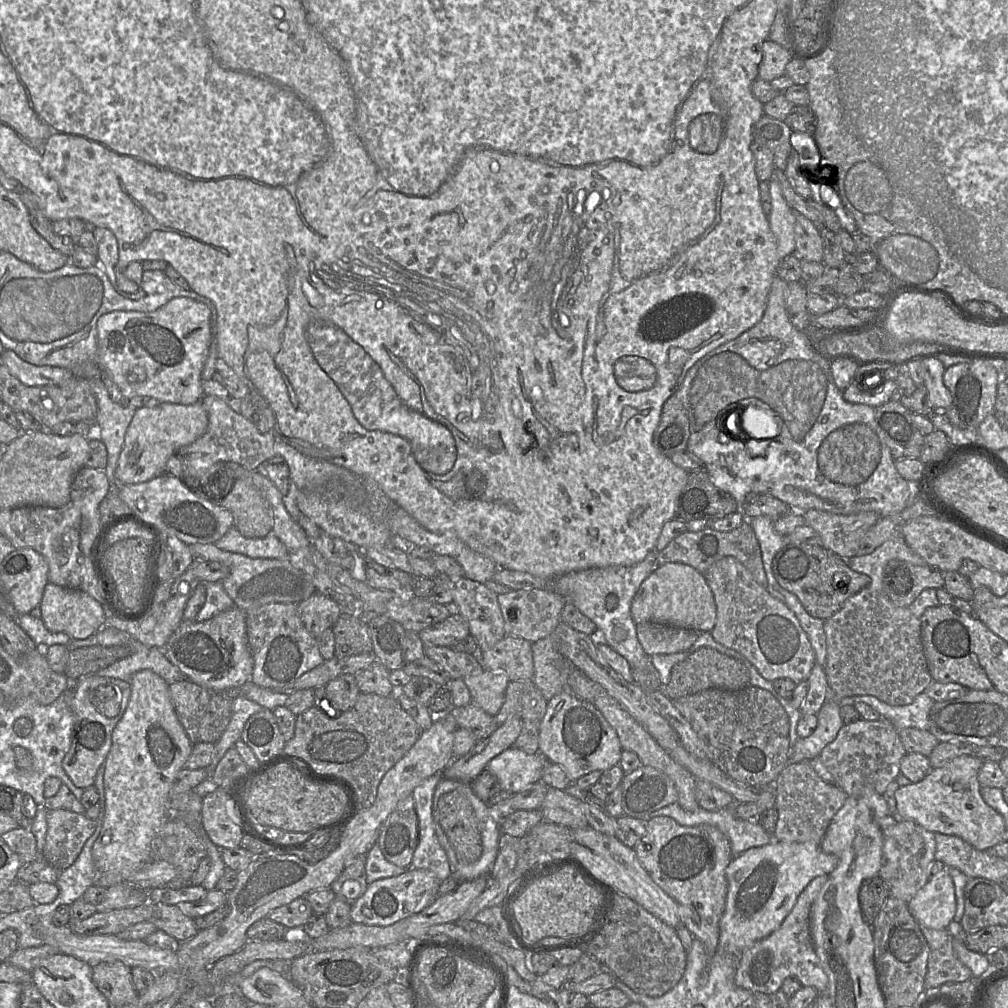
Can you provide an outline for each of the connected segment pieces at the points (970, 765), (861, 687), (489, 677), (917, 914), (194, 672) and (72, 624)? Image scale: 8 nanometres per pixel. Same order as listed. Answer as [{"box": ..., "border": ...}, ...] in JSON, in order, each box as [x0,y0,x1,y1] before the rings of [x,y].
[{"box":[894,756,1006,851],"border":[[[959,756],[942,767],[931,768],[920,782],[899,787],[894,794],[898,818],[911,820],[932,833],[958,836],[981,851],[992,849],[1006,826],[1003,816],[981,796],[978,774],[982,765],[981,758]]]},{"box":[823,588,933,706],"border":[[[863,588],[855,595],[849,597],[842,608],[830,618],[824,620],[823,628],[826,637],[826,663],[824,671],[830,692],[841,703],[845,703],[853,696],[874,696],[891,706],[905,706],[911,704],[914,699],[933,682],[929,673],[924,648],[921,638],[921,621],[916,618],[909,607],[900,607],[890,601],[882,592],[875,592],[869,588]]]},{"box":[463,669,509,717],"border":[[[483,669],[463,680],[470,691],[471,702],[495,717],[504,703],[509,678],[504,673]]]},{"box":[908,870,956,929],"border":[[[948,870],[932,876],[908,903],[918,924],[947,929],[956,912],[955,887]]]},{"box":[163,606,254,693],"border":[[[236,606],[202,622],[182,620],[163,647],[163,652],[188,677],[187,680],[211,693],[242,687],[252,680],[254,665],[245,621],[245,612]]]},{"box":[40,583,106,639],"border":[[[48,583],[40,602],[41,619],[46,628],[51,632],[63,632],[70,639],[85,639],[104,627],[106,612],[104,606],[97,602],[88,593],[65,588],[53,583]]]}]

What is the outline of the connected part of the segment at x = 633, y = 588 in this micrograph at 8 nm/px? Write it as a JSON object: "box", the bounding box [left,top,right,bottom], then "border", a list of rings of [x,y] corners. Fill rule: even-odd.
{"box":[549,551,657,672],"border":[[[650,551],[643,561],[625,567],[609,567],[609,568],[593,568],[587,570],[581,570],[577,572],[570,572],[562,575],[558,580],[557,588],[552,586],[549,589],[560,589],[561,591],[554,591],[562,595],[567,601],[571,602],[582,614],[592,620],[597,630],[600,632],[600,639],[609,645],[613,650],[623,656],[629,663],[632,669],[638,669],[642,672],[648,672],[650,666],[652,666],[651,658],[647,655],[638,638],[636,631],[636,623],[631,615],[632,600],[640,588],[643,581],[656,569],[657,565],[657,552]],[[616,627],[624,628],[627,631],[627,637],[625,640],[617,642],[614,640],[613,631]]]}

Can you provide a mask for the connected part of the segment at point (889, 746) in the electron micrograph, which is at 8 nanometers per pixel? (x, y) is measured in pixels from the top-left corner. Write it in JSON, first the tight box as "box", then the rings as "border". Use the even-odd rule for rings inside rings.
{"box":[819,718,907,798],"border":[[[884,718],[877,721],[860,719],[844,724],[837,737],[826,745],[819,757],[835,779],[835,785],[848,797],[861,798],[874,793],[883,795],[900,772],[900,762],[907,754],[897,729]]]}

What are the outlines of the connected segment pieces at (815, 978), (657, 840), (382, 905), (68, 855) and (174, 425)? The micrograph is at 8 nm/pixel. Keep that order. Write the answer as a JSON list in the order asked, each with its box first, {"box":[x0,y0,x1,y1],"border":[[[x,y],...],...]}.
[{"box":[735,875,828,994],"border":[[[828,875],[815,877],[799,895],[780,927],[742,952],[735,975],[737,986],[753,993],[773,994],[781,989],[787,977],[793,976],[799,979],[802,986],[814,987],[819,994],[826,993],[828,976],[814,949],[810,933],[810,914],[812,905],[827,880]]]},{"box":[634,816,734,957],"border":[[[668,816],[645,821],[646,833],[634,851],[653,881],[678,904],[681,924],[699,939],[709,957],[716,953],[719,924],[726,906],[726,869],[734,858],[728,838],[708,824],[684,826]]]},{"box":[351,867,441,926],"border":[[[409,867],[398,876],[383,878],[368,884],[364,894],[351,905],[352,922],[370,926],[388,926],[421,912],[438,897],[441,881],[425,869]]]},{"box":[41,809,96,871],"border":[[[63,809],[47,810],[46,821],[47,833],[41,856],[61,871],[76,860],[95,831],[96,822],[85,814]]]},{"box":[116,401,208,485],"border":[[[201,401],[190,405],[159,403],[154,407],[139,407],[125,433],[124,446],[116,468],[116,481],[119,485],[138,484],[162,475],[168,459],[176,455],[180,448],[201,437],[207,426],[208,416]]]}]

